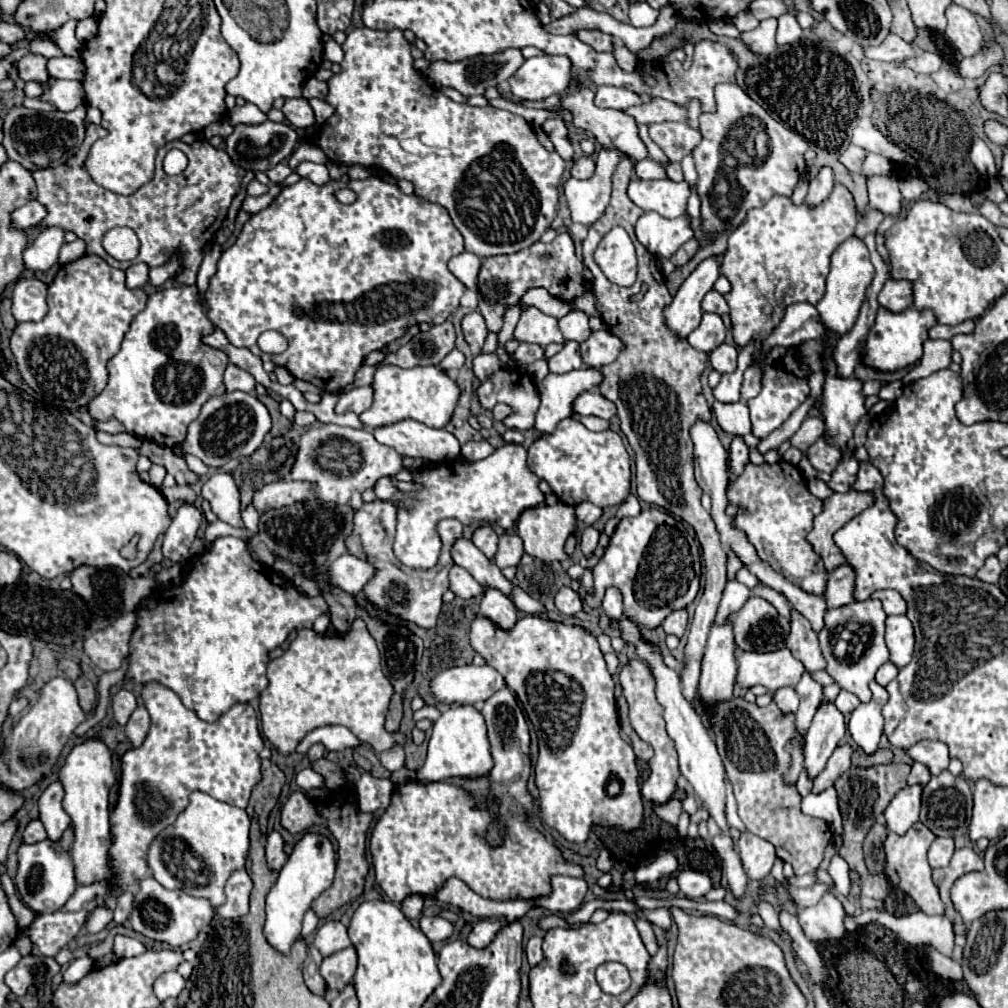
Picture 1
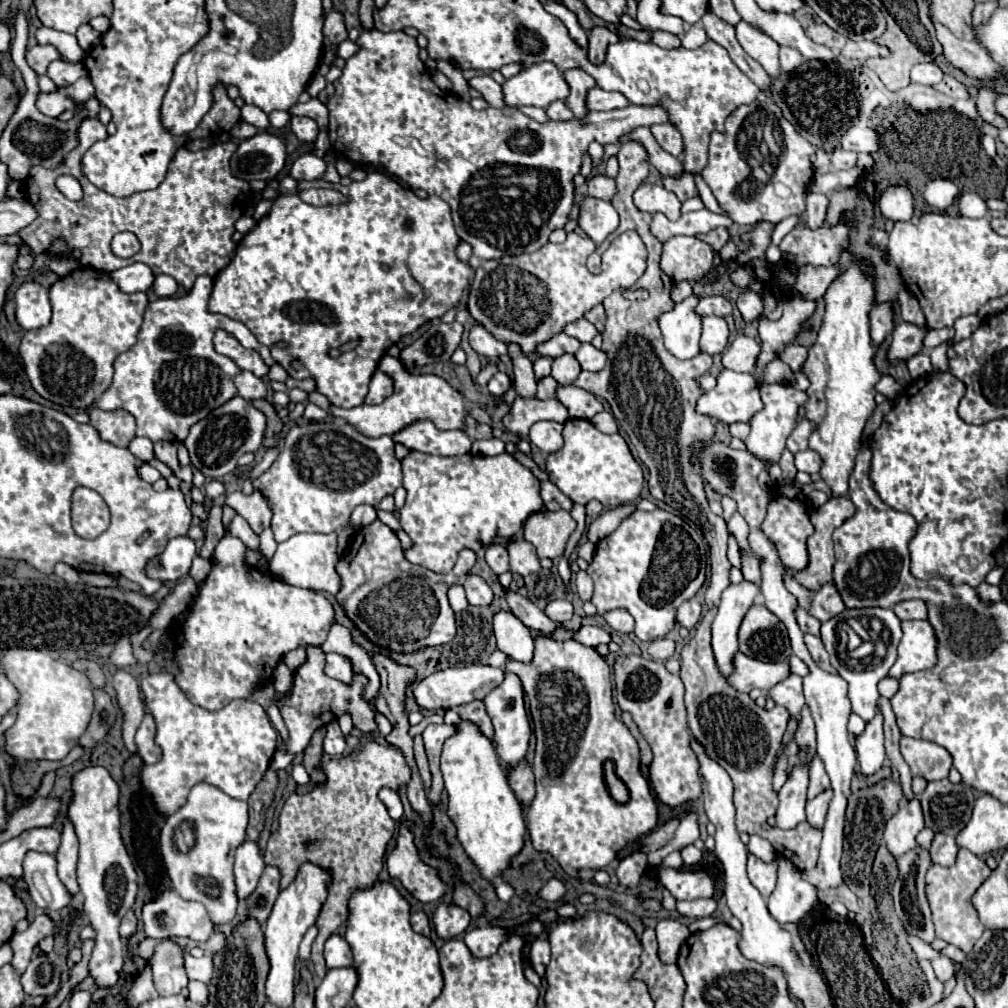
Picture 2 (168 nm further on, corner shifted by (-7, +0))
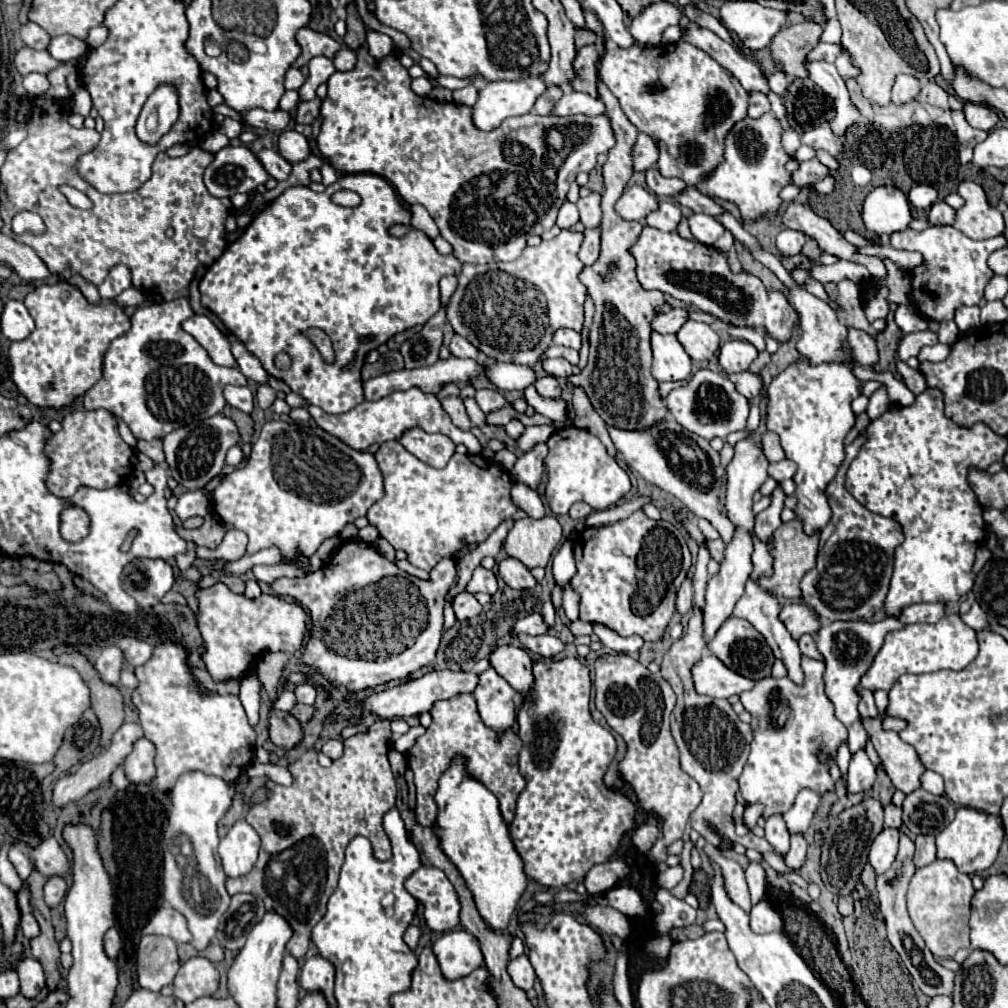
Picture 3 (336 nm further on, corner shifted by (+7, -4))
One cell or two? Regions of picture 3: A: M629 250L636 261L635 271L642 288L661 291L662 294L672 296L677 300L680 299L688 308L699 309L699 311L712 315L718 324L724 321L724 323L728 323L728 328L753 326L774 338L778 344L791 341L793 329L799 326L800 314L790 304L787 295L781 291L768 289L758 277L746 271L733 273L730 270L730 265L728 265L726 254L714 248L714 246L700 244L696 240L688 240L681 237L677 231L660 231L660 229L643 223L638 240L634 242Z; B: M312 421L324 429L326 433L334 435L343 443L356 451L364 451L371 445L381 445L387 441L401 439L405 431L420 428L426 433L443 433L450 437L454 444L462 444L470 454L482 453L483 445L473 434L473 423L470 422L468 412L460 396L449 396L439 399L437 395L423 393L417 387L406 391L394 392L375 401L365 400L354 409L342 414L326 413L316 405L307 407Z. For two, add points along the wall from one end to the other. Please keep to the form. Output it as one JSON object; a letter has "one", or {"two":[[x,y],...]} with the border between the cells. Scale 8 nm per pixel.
{"A":"one","B":{"two":[[439,399],[441,408],[460,429],[472,431]]}}

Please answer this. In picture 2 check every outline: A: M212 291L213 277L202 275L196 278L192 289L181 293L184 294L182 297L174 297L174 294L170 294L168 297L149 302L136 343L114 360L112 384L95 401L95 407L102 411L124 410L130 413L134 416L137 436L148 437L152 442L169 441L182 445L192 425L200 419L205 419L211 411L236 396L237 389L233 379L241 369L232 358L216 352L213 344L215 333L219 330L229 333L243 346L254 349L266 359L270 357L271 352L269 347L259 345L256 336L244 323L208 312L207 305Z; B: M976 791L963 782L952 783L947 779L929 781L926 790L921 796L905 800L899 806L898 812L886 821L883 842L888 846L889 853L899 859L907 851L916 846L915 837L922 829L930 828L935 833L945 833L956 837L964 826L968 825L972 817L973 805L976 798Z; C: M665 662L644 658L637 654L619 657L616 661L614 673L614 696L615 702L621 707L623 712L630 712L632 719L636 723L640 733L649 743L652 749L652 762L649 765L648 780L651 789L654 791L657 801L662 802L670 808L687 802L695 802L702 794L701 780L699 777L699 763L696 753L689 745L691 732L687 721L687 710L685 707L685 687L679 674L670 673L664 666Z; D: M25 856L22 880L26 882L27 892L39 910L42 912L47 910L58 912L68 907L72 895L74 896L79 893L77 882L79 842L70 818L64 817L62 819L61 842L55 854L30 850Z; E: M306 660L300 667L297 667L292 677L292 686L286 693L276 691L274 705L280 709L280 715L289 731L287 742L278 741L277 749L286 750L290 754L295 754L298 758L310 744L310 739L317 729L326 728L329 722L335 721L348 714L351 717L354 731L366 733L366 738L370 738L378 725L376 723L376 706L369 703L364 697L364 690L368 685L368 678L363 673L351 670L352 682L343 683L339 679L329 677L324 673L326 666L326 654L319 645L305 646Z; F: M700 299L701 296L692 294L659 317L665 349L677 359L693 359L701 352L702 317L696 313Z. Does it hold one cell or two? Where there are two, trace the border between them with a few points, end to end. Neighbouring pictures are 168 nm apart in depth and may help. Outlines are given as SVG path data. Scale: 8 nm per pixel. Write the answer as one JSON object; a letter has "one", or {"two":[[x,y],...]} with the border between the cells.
{"A":"one","B":{"two":[[916,798],[920,803],[925,827]]},"C":"one","D":{"two":[[55,854],[56,874],[72,894]]},"E":"one","F":"one"}

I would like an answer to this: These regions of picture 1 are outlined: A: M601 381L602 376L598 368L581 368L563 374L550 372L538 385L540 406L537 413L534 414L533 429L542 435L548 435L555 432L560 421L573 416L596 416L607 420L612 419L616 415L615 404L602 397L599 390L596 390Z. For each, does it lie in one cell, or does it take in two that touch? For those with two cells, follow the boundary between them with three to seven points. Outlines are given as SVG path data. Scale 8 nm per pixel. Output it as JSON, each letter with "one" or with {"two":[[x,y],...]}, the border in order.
{"A":{"two":[[595,390],[585,390],[572,401],[570,409],[574,415]]}}

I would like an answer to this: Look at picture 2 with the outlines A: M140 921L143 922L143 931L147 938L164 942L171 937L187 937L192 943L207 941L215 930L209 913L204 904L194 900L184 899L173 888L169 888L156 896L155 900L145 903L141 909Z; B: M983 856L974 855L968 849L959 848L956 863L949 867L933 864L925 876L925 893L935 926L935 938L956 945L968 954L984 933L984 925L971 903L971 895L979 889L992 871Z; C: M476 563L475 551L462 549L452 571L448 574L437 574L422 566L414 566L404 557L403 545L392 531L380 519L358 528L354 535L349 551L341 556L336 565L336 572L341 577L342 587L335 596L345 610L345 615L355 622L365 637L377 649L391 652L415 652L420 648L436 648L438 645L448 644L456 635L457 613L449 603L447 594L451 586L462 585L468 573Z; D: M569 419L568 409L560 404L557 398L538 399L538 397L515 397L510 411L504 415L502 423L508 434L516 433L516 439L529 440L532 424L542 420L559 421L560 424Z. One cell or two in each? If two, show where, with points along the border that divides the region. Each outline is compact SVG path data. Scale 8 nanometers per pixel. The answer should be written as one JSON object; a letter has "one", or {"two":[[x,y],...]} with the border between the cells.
{"A":"one","B":"one","C":"one","D":"one"}

